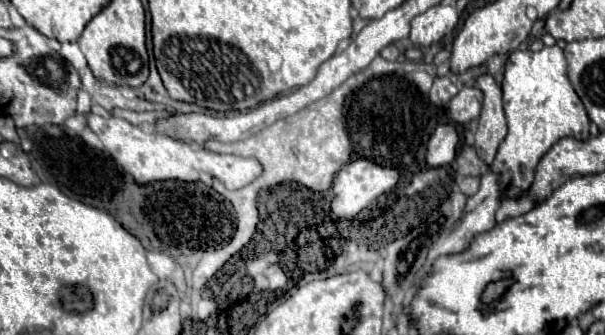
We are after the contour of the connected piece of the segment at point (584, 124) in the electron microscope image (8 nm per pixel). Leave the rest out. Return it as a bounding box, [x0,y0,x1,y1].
[491,45,589,197]

